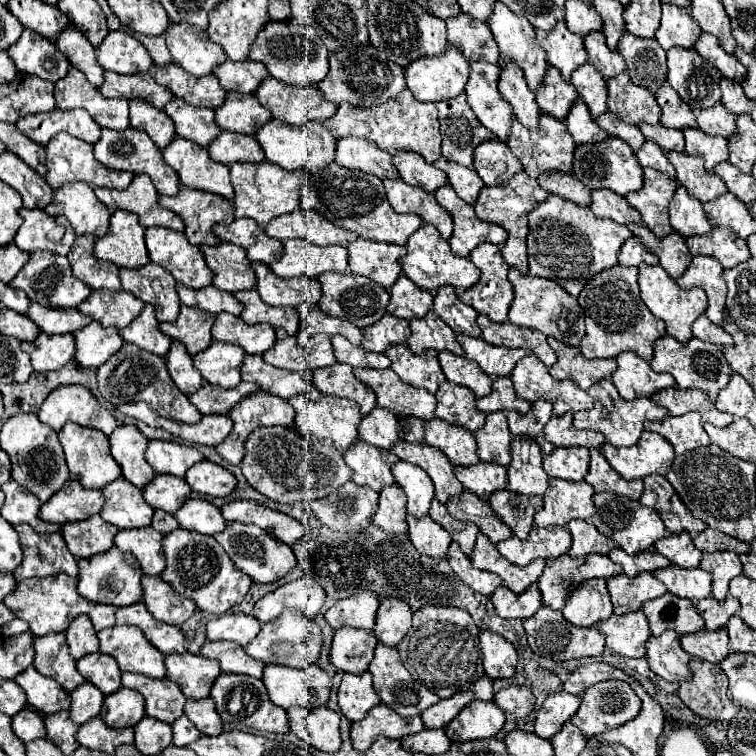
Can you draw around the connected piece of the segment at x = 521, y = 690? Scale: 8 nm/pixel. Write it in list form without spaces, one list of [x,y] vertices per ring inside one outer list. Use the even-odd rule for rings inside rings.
[[[510,685],[500,689],[494,695],[494,703],[504,711],[504,713],[512,713],[516,717],[526,717],[532,713],[536,699],[530,693],[528,687],[520,687],[520,685]]]

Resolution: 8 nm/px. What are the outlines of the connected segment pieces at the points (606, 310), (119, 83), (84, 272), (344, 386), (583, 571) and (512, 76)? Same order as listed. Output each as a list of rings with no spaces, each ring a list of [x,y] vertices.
[[[616,265],[594,275],[578,295],[578,303],[586,315],[586,335],[580,343],[584,359],[612,359],[624,351],[632,351],[642,359],[652,359],[652,345],[666,335],[664,323],[656,319],[640,299],[638,269]]]
[[[106,71],[106,83],[98,89],[104,97],[124,97],[128,101],[142,99],[154,105],[156,109],[164,109],[166,103],[174,97],[164,85],[158,85],[150,73],[138,75],[116,75]]]
[[[82,235],[76,237],[74,247],[70,249],[70,253],[66,255],[70,265],[72,265],[72,273],[88,283],[92,289],[110,289],[110,291],[120,291],[120,267],[110,263],[110,261],[100,261],[94,257],[92,249],[94,249],[96,237],[94,235]]]
[[[334,363],[330,367],[314,369],[312,373],[314,373],[314,387],[322,395],[336,395],[336,397],[352,399],[360,405],[362,415],[368,415],[376,407],[376,393],[354,377],[350,365]]]
[[[590,553],[578,559],[572,559],[570,555],[560,555],[546,561],[544,573],[538,579],[538,589],[542,593],[544,605],[560,609],[566,603],[566,597],[570,597],[580,583],[596,577],[608,579],[620,573],[622,567],[618,567],[606,555]]]
[[[504,63],[502,73],[500,73],[500,83],[498,83],[500,95],[512,105],[514,115],[524,127],[538,127],[540,119],[540,107],[536,105],[534,93],[526,87],[522,71],[514,63]]]

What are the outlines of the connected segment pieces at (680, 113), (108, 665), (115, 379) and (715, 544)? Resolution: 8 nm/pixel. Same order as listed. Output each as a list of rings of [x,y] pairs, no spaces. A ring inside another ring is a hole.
[[[666,83],[656,91],[656,101],[662,109],[662,125],[670,129],[686,129],[686,127],[696,127],[696,117],[690,111],[690,107],[678,97],[678,93]]]
[[[104,653],[84,655],[76,663],[76,667],[84,675],[84,679],[90,681],[92,685],[96,685],[104,695],[116,693],[122,687],[118,663],[110,655],[104,655]]]
[[[124,343],[114,357],[110,357],[102,367],[98,367],[96,377],[98,377],[98,389],[102,397],[112,405],[144,401],[144,403],[150,403],[150,407],[166,419],[174,419],[180,423],[198,423],[202,419],[202,413],[196,411],[190,399],[182,391],[178,391],[176,383],[170,379],[164,357],[142,351],[136,345]]]
[[[706,527],[700,535],[694,537],[694,545],[704,551],[704,553],[714,553],[714,551],[734,551],[736,555],[742,555],[746,551],[750,551],[750,543],[746,541],[738,541],[718,529],[710,529]]]

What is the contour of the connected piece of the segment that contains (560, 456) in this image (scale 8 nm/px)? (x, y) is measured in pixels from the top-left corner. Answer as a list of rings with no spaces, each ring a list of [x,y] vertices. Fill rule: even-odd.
[[[558,447],[550,455],[544,455],[544,471],[548,477],[582,481],[588,473],[590,451],[586,447]]]

